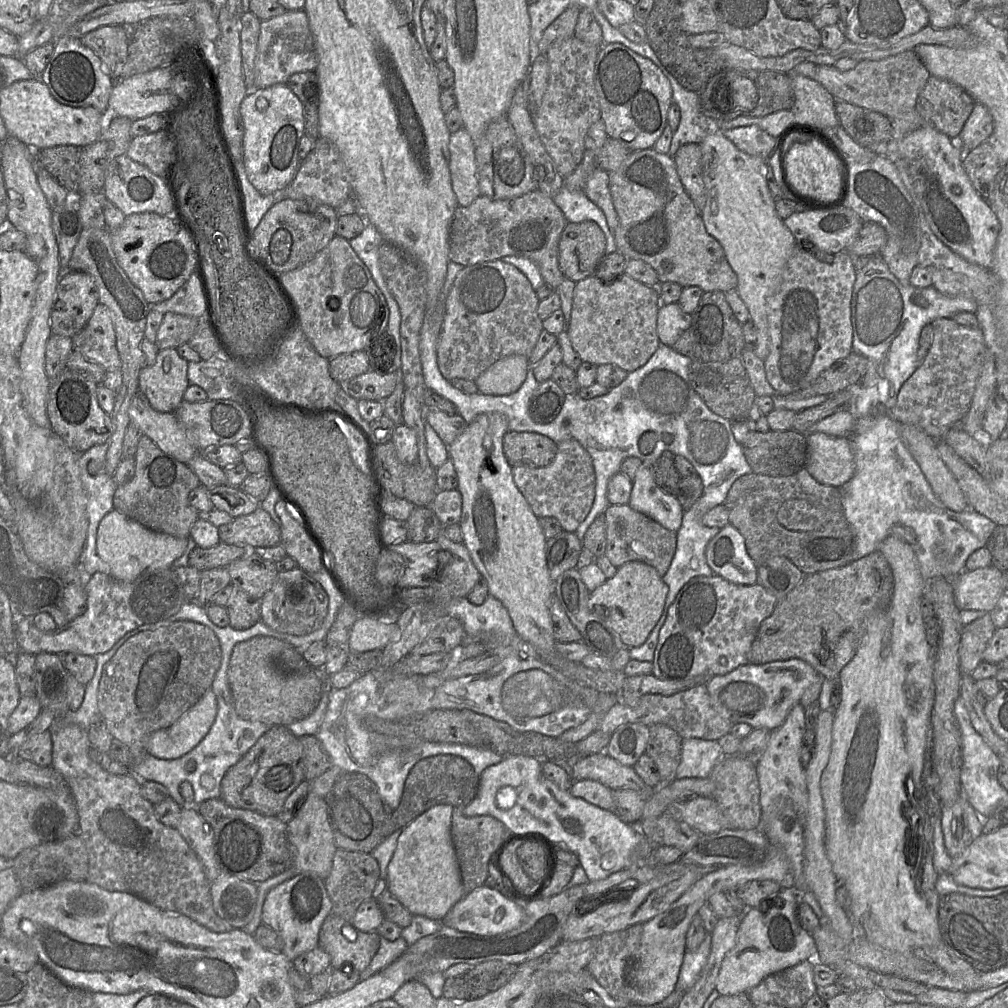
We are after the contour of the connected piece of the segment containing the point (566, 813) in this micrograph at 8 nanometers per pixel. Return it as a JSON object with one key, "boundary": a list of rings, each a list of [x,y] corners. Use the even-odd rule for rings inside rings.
{"boundary":[[[523,755],[505,756],[498,764],[487,767],[480,775],[479,788],[476,797],[466,807],[463,808],[464,815],[467,817],[483,815],[492,816],[493,818],[502,822],[512,833],[526,833],[535,831],[546,836],[551,842],[554,843],[554,845],[566,846],[570,851],[577,855],[579,859],[579,866],[584,869],[589,882],[605,879],[611,874],[629,867],[632,864],[632,858],[636,848],[644,838],[643,834],[635,826],[628,825],[620,821],[614,813],[594,806],[593,804],[590,804],[581,798],[576,798],[572,796],[569,791],[561,790],[556,784],[544,777],[541,770],[542,761],[549,760],[540,760],[538,758]]]}

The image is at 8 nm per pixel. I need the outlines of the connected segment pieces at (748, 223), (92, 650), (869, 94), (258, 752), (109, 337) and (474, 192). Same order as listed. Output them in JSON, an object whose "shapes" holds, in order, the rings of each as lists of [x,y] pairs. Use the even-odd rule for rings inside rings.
{"shapes":[[[[722,131],[709,132],[700,143],[700,147],[702,177],[706,188],[706,202],[701,211],[701,217],[707,232],[720,243],[728,263],[737,275],[736,290],[746,304],[750,321],[756,328],[757,341],[753,351],[764,361],[770,352],[767,303],[769,298],[779,289],[784,267],[798,242],[776,212],[776,199],[771,195],[767,185],[767,158],[752,156],[739,150],[723,135]]],[[[173,568],[145,571],[131,582],[96,572],[85,585],[87,609],[84,614],[54,631],[41,631],[31,618],[16,617],[15,634],[21,651],[97,656],[110,650],[127,632],[142,625],[155,624],[176,614],[185,603],[185,594]]],[[[912,50],[886,57],[881,60],[863,60],[848,71],[840,71],[834,65],[817,65],[814,80],[819,82],[837,101],[844,101],[859,107],[879,112],[889,119],[915,109],[919,93],[931,74],[919,56]]],[[[273,726],[231,766],[221,780],[220,798],[229,806],[277,816],[287,797],[305,781],[304,753],[300,739],[287,726]]],[[[100,303],[85,325],[72,337],[74,350],[106,371],[121,371],[115,329],[108,308]]],[[[465,129],[451,134],[449,170],[452,189],[461,207],[469,206],[481,195],[477,178],[475,149],[475,142]]]]}

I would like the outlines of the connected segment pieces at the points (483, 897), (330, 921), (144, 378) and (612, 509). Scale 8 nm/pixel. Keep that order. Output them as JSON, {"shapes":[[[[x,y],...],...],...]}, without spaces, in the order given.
{"shapes":[[[[484,885],[474,889],[458,901],[444,917],[444,925],[461,932],[494,936],[517,928],[524,918],[522,903]]],[[[331,913],[320,927],[318,945],[329,955],[333,969],[352,966],[363,972],[376,954],[380,939],[376,931],[360,931],[351,921]]],[[[174,348],[160,350],[153,366],[145,366],[139,373],[138,387],[151,407],[161,413],[174,413],[183,401],[190,385],[188,362]]],[[[628,504],[609,505],[603,516],[606,522],[605,555],[616,568],[640,561],[654,567],[661,577],[667,573],[676,552],[677,532],[666,529]]]]}

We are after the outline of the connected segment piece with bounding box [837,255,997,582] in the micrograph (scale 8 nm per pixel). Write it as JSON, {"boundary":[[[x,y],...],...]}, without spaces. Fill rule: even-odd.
{"boundary":[[[879,255],[870,256],[867,264],[857,272],[851,298],[852,352],[865,356],[868,368],[858,383],[857,397],[852,404],[856,424],[849,438],[854,453],[855,473],[847,483],[837,487],[840,488],[845,518],[854,536],[853,561],[877,551],[880,543],[889,535],[890,529],[895,524],[904,524],[916,533],[917,539],[912,547],[925,582],[938,576],[955,579],[965,570],[967,558],[977,549],[985,547],[997,526],[981,513],[972,509],[953,511],[939,500],[903,443],[899,431],[900,423],[892,417],[892,409],[897,402],[900,388],[918,367],[917,351],[923,327],[939,318],[953,318],[958,312],[975,314],[976,311],[977,304],[970,298],[942,294],[933,285],[917,288],[911,284],[902,284]],[[876,404],[877,410],[873,408]]]}

